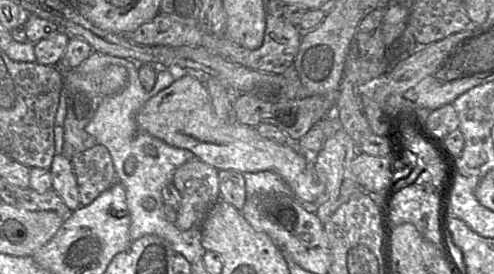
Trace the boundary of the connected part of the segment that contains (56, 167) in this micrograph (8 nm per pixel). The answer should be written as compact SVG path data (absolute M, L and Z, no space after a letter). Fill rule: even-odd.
M63 155L53 157L50 173L52 188L63 200L67 208L73 212L80 206L77 181L71 161Z

